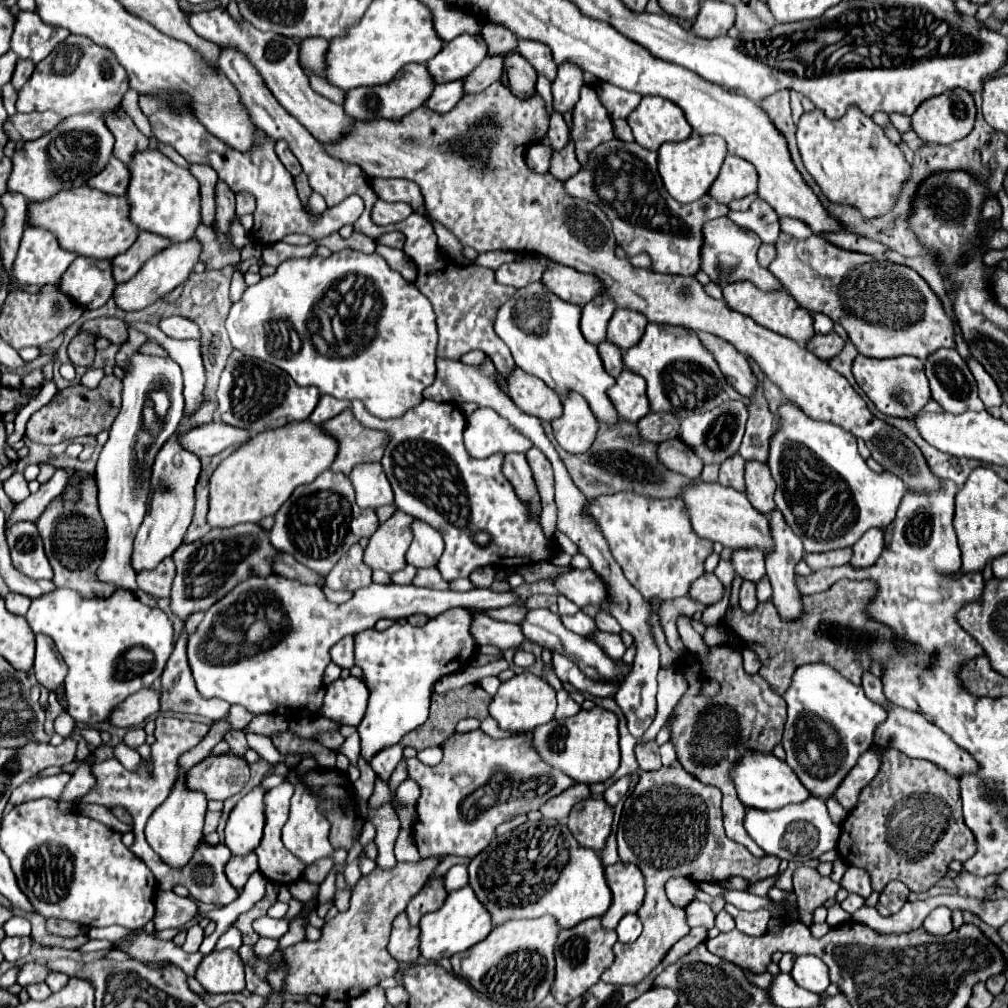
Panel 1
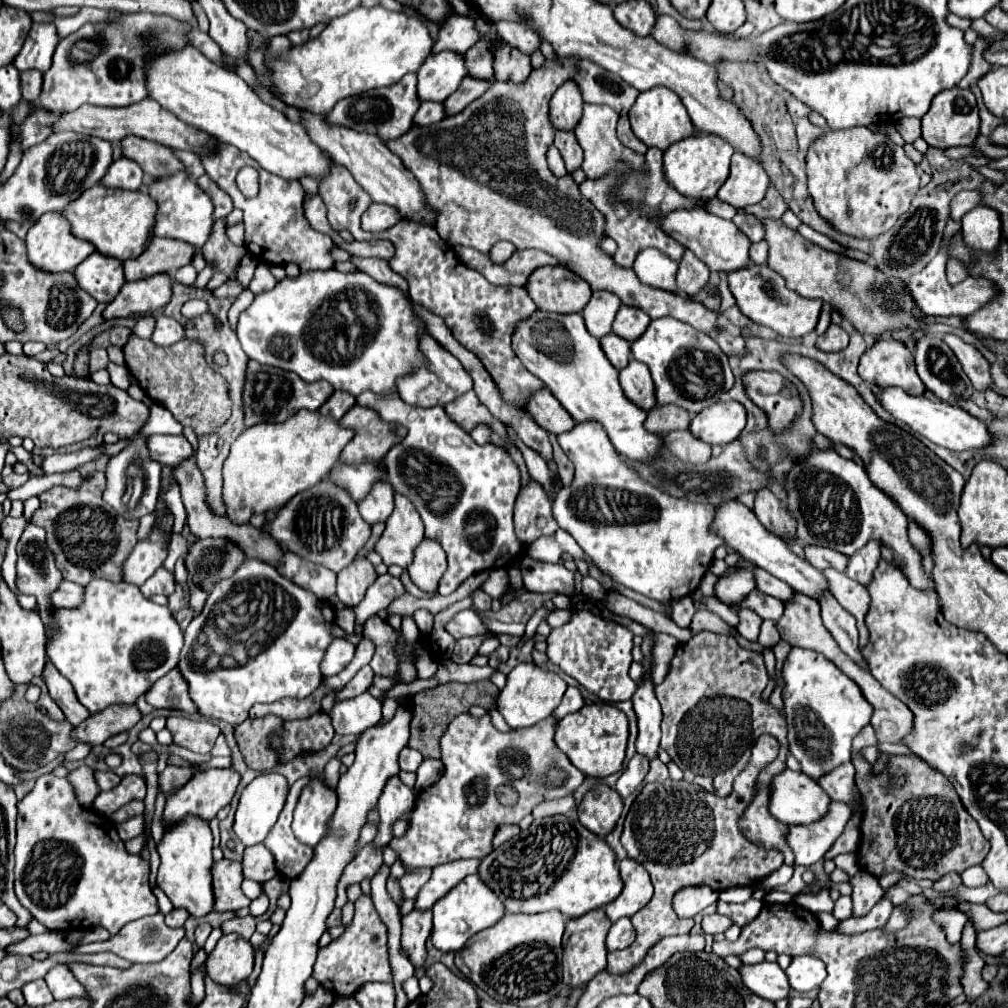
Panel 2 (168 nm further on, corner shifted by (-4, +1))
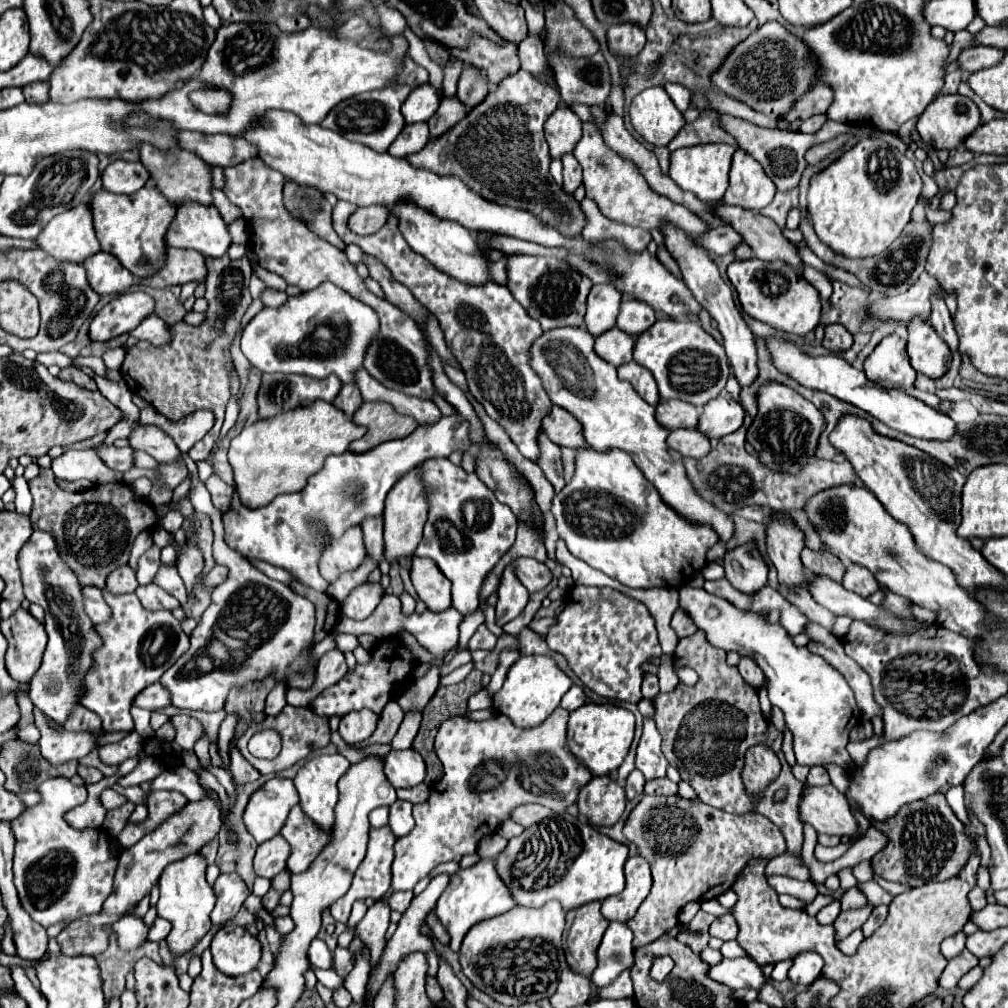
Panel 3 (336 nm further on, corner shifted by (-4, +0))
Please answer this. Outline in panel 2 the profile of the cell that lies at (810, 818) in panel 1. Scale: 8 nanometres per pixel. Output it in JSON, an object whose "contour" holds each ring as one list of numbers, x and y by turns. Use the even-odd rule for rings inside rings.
{"contour":[[831,803,829,811,809,825,791,825,785,841,795,855,795,863,813,865,825,857,837,837,843,833,845,823,851,817,851,809,845,803]]}

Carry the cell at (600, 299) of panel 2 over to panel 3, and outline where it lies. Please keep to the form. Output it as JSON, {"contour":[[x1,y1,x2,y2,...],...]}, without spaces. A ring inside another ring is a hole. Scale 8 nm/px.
{"contour":[[595,284,587,298,587,314,585,328,589,334,599,336,615,326,615,318,619,314,621,292,613,284]]}

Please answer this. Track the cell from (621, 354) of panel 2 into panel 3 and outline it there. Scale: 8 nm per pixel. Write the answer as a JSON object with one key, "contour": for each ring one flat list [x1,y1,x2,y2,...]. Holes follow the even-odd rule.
{"contour":[[615,326,609,332,603,332,601,336,595,338,595,352,605,362,613,366,621,366,633,360,633,344,635,344,633,336,625,334]]}

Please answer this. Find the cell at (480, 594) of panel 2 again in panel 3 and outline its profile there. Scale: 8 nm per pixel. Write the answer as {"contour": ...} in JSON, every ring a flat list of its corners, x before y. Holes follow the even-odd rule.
{"contour":[[481,624,475,632,475,636,469,640,469,650,491,650,497,642,497,636,493,636,485,624]]}

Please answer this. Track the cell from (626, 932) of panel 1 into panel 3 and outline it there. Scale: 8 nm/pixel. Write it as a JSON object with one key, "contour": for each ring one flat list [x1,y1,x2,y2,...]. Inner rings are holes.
{"contour":[[611,922,597,952,597,968,591,974,593,986,609,986,623,970,629,970,633,964,633,932,623,922]]}

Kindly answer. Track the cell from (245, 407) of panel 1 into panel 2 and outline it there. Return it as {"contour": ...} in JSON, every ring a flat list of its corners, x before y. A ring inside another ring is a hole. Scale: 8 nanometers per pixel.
{"contour":[[251,359,245,369,245,385,243,385,245,427,253,427,257,423,277,423,277,421,289,419,301,409,317,411,321,403,327,401,333,391,335,389,327,381,303,383,303,379,299,379,299,375,295,373,287,373,277,367,267,367]]}

